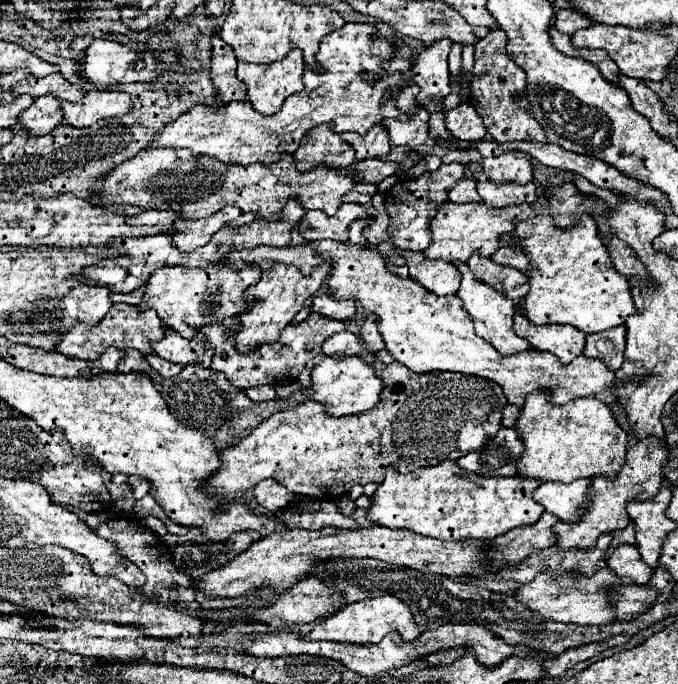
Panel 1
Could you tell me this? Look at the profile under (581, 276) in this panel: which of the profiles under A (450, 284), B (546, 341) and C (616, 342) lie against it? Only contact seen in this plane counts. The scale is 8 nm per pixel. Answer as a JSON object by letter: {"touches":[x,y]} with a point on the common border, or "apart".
{"A":"apart","B":{"touches":[551,323]},"C":{"touches":[605,330]}}

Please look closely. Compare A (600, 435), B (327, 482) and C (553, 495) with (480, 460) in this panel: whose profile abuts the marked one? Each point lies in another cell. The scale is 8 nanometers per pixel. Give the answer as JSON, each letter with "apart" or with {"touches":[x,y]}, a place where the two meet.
{"A":{"touches":[524,448]},"B":{"touches":[480,447]},"C":"apart"}

